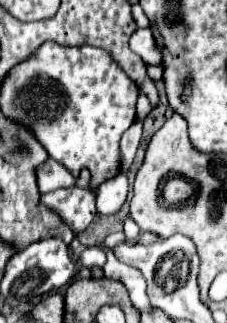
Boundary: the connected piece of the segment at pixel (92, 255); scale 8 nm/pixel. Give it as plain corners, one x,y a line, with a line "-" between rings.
89,247
89,249
85,249
83,255
81,255
81,265
87,267
87,269
91,269
93,265
103,267
105,261
107,261
107,255
105,255
105,251
99,249
99,247

